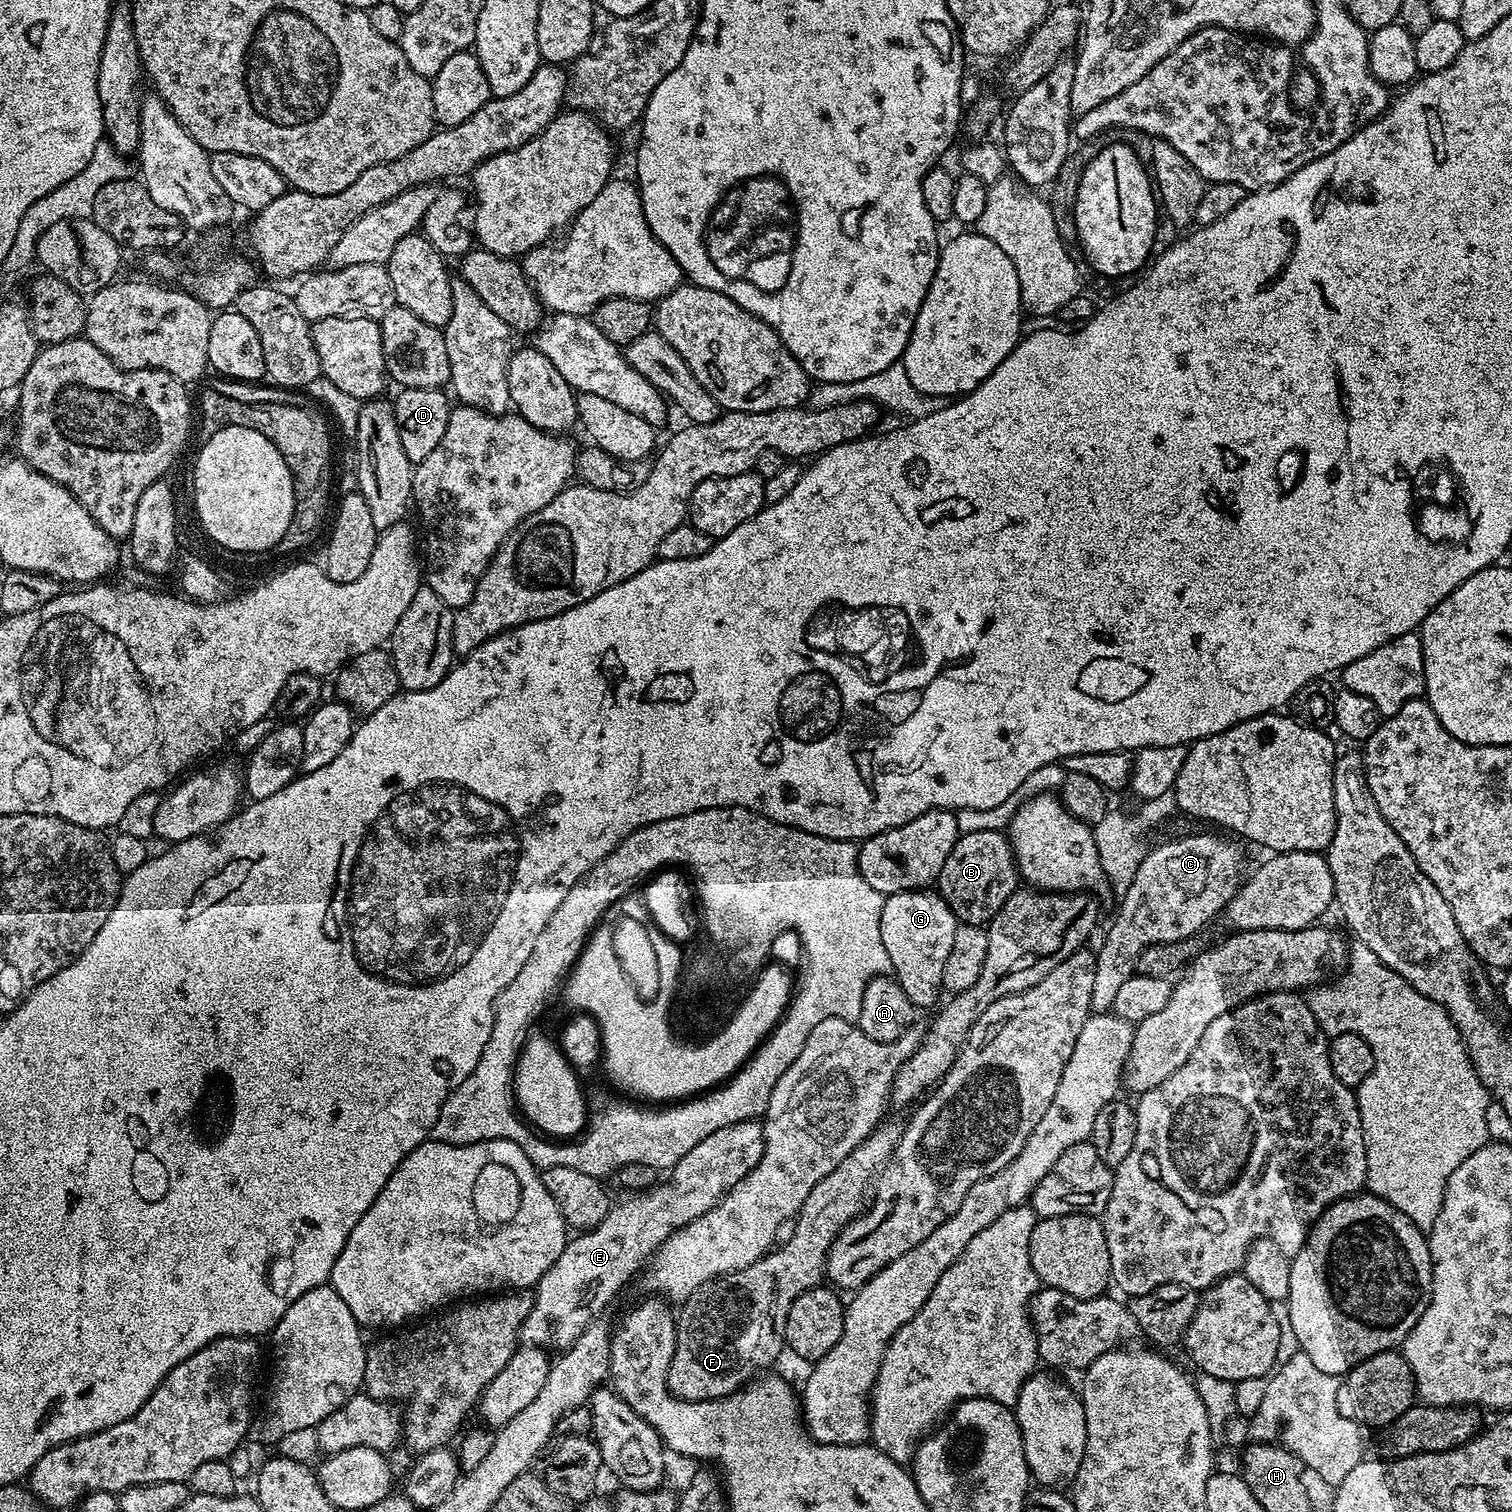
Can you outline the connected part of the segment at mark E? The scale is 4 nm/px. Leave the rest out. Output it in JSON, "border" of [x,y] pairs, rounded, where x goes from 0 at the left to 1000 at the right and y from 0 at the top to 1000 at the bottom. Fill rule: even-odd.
{"border":[[[502,740],[478,745],[478,747],[472,747],[472,750],[464,753],[459,761],[451,763],[450,768],[441,776],[442,783],[437,783],[429,788],[423,788],[411,796],[405,796],[396,811],[384,814],[376,819],[372,829],[369,829],[369,835],[366,835],[366,837],[364,837],[364,840],[361,840],[361,843],[358,843],[354,849],[352,866],[344,878],[344,886],[347,890],[360,893],[376,892],[386,882],[388,877],[395,872],[397,870],[397,867],[412,853],[413,849],[421,841],[421,843],[424,841],[427,834],[438,821],[440,821],[440,819],[443,819],[443,816],[472,799],[481,788],[488,784],[488,782],[491,782],[491,779],[493,779],[493,776],[496,776],[496,774],[499,774],[499,771],[501,771],[505,760],[505,744]]]}

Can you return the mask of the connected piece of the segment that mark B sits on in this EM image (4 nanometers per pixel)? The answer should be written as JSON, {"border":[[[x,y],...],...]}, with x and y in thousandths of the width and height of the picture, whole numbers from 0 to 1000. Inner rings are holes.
{"border":[[[638,550],[628,563],[621,577],[620,589],[628,599],[634,610],[650,613],[673,589],[674,577],[669,558],[663,550]]]}

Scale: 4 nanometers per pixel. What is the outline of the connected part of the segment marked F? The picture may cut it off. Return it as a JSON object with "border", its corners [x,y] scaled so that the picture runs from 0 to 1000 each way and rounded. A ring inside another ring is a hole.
{"border":[[[585,742],[572,754],[538,787],[536,787],[536,792],[530,795],[528,802],[525,805],[526,813],[524,818],[515,824],[511,825],[508,830],[501,835],[493,837],[493,840],[483,841],[468,847],[456,858],[453,860],[449,866],[450,874],[446,876],[446,888],[444,897],[442,904],[442,920],[450,926],[477,926],[483,921],[488,921],[501,909],[505,908],[519,894],[519,883],[520,882],[520,869],[522,869],[522,864],[528,856],[540,851],[546,846],[548,827],[552,819],[562,809],[565,804],[571,801],[575,794],[575,786],[581,778],[583,772],[587,769],[595,755],[596,744]]]}

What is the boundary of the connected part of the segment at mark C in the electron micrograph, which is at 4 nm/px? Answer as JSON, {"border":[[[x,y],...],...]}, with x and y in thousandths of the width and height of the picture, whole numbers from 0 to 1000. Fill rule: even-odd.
{"border":[[[780,553],[758,563],[747,589],[740,593],[741,604],[733,612],[730,625],[725,630],[723,670],[730,671],[735,667],[742,649],[749,646],[753,634],[761,625],[788,622],[809,604],[821,587],[823,579],[820,572],[823,563],[815,556],[807,553]]]}

